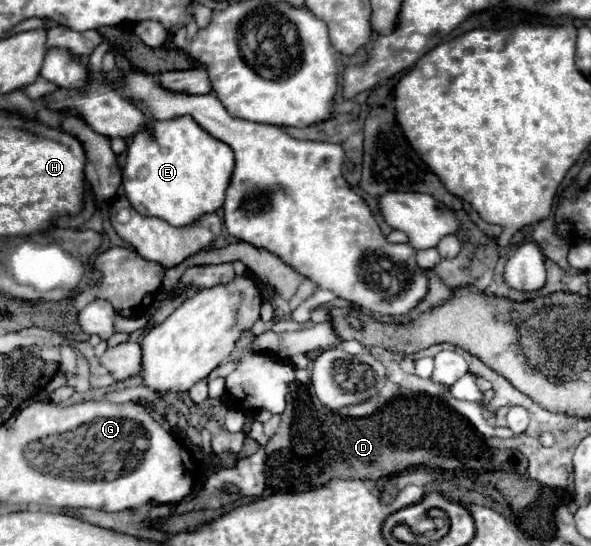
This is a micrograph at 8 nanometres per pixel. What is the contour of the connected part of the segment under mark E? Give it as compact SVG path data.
M178 116L170 120L152 120L150 126L140 130L126 150L126 164L122 170L124 194L140 214L164 218L172 226L192 224L200 214L216 212L224 204L224 194L234 170L234 154L228 144L210 136L192 116Z

